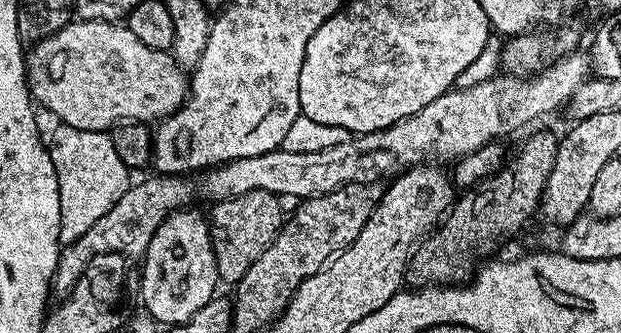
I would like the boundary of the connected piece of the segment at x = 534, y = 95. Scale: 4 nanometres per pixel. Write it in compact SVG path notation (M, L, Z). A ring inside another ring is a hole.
M572 51L563 54L553 64L547 65L534 75L502 75L503 77L491 77L488 81L479 81L476 85L469 86L468 89L452 87L437 99L433 99L433 103L429 103L429 107L421 107L421 111L409 115L404 121L393 123L387 129L353 135L347 143L325 147L324 150L298 153L297 151L285 151L280 147L265 155L253 155L249 159L233 159L223 165L211 166L206 170L205 175L200 176L203 178L200 179L199 185L194 181L196 178L191 175L150 175L151 177L145 178L144 181L136 180L131 188L125 191L125 195L121 195L121 199L117 199L117 204L114 205L113 211L109 211L109 215L101 215L101 219L97 219L97 223L93 223L93 227L89 227L89 231L85 231L85 235L81 235L81 239L62 246L59 266L53 282L54 292L59 295L70 293L71 288L77 283L77 279L81 279L85 267L89 267L89 263L98 253L122 253L128 259L142 258L157 231L157 227L161 227L164 219L176 209L190 206L194 202L191 200L194 199L198 189L208 197L208 202L211 203L237 199L237 195L249 195L249 191L269 191L276 197L297 195L300 199L306 199L325 195L329 191L339 189L342 185L348 185L354 181L382 182L383 177L390 178L392 175L405 173L424 163L447 163L443 161L451 163L481 147L498 142L503 139L499 137L507 137L510 133L525 128L530 121L537 120L542 113L551 113L557 108L560 110L568 98L573 95L573 91L577 91L577 87L581 87L581 83L589 80L592 76L591 58L586 52L579 52Z

